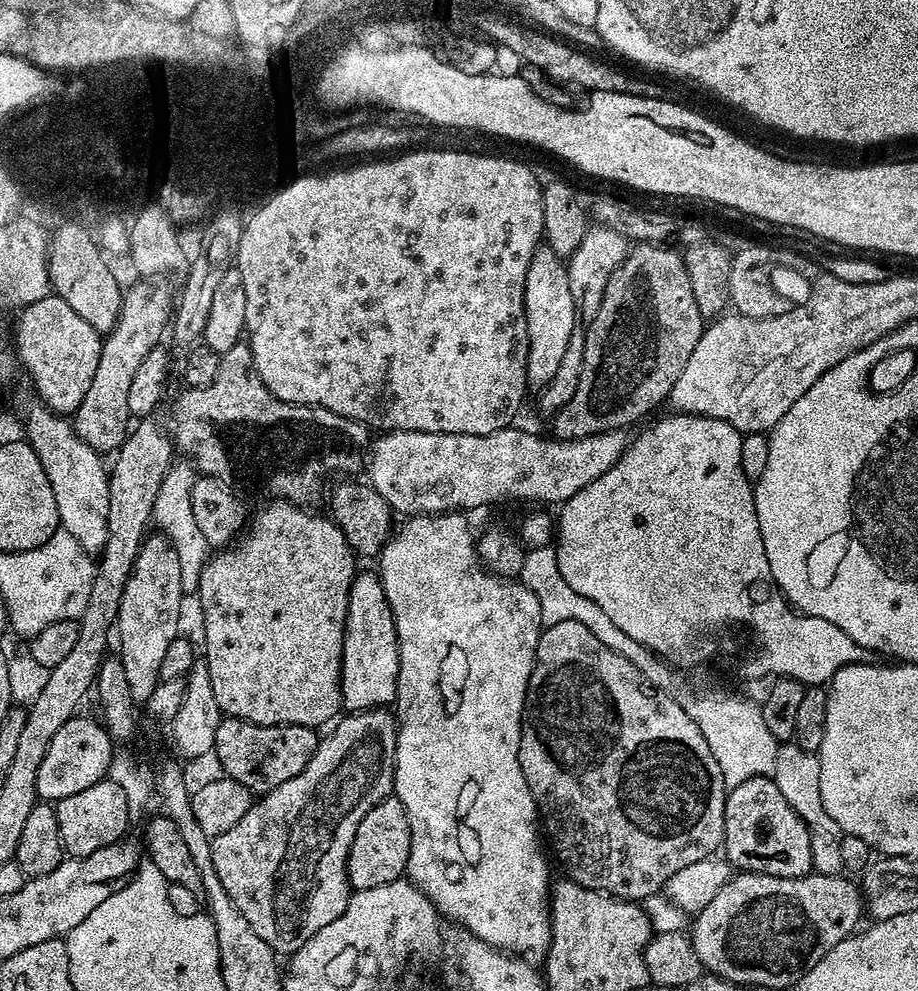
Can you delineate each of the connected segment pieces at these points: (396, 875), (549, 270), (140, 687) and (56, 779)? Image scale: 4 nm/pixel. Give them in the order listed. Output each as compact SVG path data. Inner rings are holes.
M395 794L387 796L362 822L358 822L358 834L348 855L348 882L355 891L370 890L370 886L386 886L401 879L407 873L410 858L410 822L406 806Z
M547 246L537 248L534 258L530 258L530 270L526 270L524 305L528 327L528 387L542 390L554 378L570 342L577 335L578 321L574 294L570 294L570 274L565 257L554 254L554 250Z
M163 534L149 535L140 545L140 553L132 567L130 578L122 590L122 602L116 615L115 635L120 635L120 649L118 655L122 662L122 670L126 670L126 678L130 681L132 698L137 704L146 704L160 684L162 662L166 658L166 650L170 642L174 642L180 635L180 607L184 604L186 586L182 582L182 562L178 562L178 554L174 546Z
M83 714L70 717L62 730L54 734L50 750L46 750L42 766L38 766L37 797L44 802L55 802L70 798L70 794L78 794L78 790L86 790L86 786L94 786L94 782L105 779L112 767L112 746L114 739L99 719L91 720Z

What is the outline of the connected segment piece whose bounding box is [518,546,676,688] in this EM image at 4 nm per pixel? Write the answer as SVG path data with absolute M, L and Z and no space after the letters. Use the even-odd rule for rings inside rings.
M529 547L525 551L518 580L534 594L534 598L538 598L541 625L582 622L582 626L586 626L586 630L590 630L590 634L594 634L594 638L598 638L598 642L602 642L602 646L610 646L610 650L614 650L614 654L622 654L622 658L634 662L634 666L638 666L638 670L642 670L642 674L655 688L659 684L668 684L668 680L672 680L672 674L676 668L665 657L657 656L646 646L634 642L634 638L630 638L630 634L626 634L623 630L618 630L618 626L614 626L613 620L599 606L594 606L594 602L590 598L582 598L582 594L578 594L578 590L573 590L566 583L566 578L562 578L562 574L558 570L555 547Z

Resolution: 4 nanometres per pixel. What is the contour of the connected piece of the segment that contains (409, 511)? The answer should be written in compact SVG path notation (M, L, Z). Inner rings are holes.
M509 426L502 430L494 430L490 434L442 434L441 432L384 432L383 434L371 441L370 451L366 456L366 464L368 460L368 476L367 483L372 486L386 500L392 508L393 513L400 514L404 512L405 517L410 516L435 516L437 514L447 514L449 512L460 512L468 510L464 508L480 508L483 504L496 504L499 500L541 500L544 504L553 504L559 506L565 500L569 500L574 494L578 494L578 490L582 490L586 486L590 486L590 482L594 482L594 478L602 478L602 474L606 474L606 470L610 470L610 466L614 466L614 462L618 462L618 458L628 449L630 436L625 429L615 428L609 432L599 432L593 436L586 438L578 438L577 440L557 440L555 438L547 438L543 440L540 436L535 436L532 432L523 432L517 426Z

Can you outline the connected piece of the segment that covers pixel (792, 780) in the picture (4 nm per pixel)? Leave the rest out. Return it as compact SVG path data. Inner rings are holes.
M784 742L779 745L772 781L782 790L782 798L790 802L794 814L806 826L810 834L810 858L812 872L822 876L839 876L844 872L842 866L842 838L838 822L826 814L826 806L822 806L822 786L820 785L820 757L817 753L802 750L794 742Z

